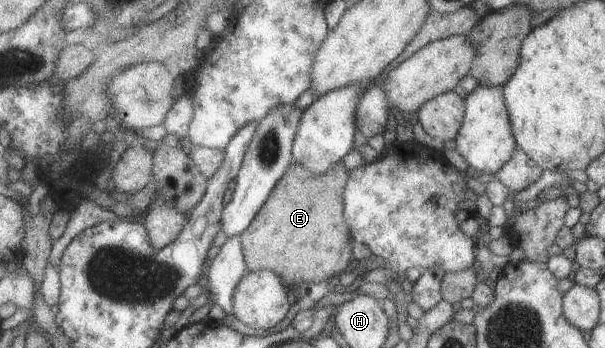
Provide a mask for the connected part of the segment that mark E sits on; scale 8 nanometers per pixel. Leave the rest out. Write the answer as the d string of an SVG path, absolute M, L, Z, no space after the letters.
M342 160L336 169L322 175L310 171L306 165L298 161L286 172L272 193L270 201L264 205L260 215L247 230L243 231L244 249L250 271L272 270L291 286L298 287L302 283L326 283L334 277L342 275L350 261L354 259L353 229L346 215L346 189L352 179L352 171L346 169Z

